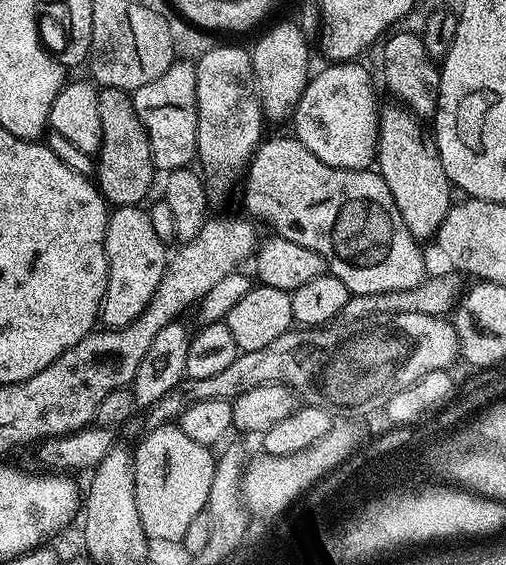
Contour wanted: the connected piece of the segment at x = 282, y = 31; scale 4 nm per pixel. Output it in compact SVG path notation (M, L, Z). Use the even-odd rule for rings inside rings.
M297 21L294 22L282 22L279 26L272 27L255 46L252 46L250 59L254 69L254 86L258 90L258 103L262 106L262 117L269 121L270 118L274 122L282 122L285 118L286 121L293 119L294 109L298 107L298 97L302 95L306 83L312 77L310 46L306 43L308 38L303 27Z

